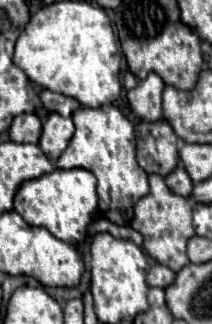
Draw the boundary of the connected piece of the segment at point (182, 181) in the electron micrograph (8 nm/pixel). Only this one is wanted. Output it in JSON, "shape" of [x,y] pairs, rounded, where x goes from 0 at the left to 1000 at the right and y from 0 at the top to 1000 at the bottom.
{"shape":[[[854,503],[825,515],[825,528],[807,528],[807,534],[778,546],[778,565],[788,565],[825,596],[844,596],[844,602],[863,602],[863,608],[892,608],[901,590],[910,590],[910,559],[901,559],[901,546],[882,540],[882,528],[873,528],[873,515],[863,515]]]}

